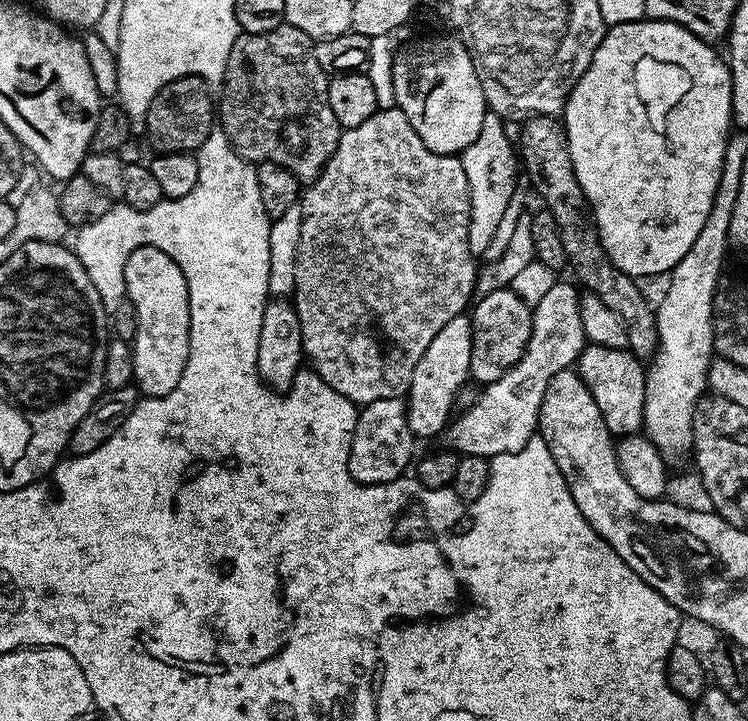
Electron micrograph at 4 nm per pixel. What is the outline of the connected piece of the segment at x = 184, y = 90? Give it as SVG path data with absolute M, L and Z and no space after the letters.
M183 76L171 80L166 86L159 88L151 97L148 108L148 140L152 143L152 152L191 152L195 153L214 132L214 96L208 85L200 76Z

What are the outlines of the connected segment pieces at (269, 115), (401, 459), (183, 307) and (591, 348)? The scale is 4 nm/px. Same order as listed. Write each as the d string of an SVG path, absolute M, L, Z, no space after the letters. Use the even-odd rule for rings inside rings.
M287 22L278 25L274 30L262 34L243 33L236 37L234 46L230 46L230 58L226 62L226 70L222 87L218 92L218 128L230 142L230 146L244 160L259 162L261 160L278 160L282 166L291 168L294 175L300 179L301 185L313 184L324 167L325 157L308 156L320 144L320 136L312 128L296 128L288 149L284 152L284 140L280 131L288 120L288 112L322 112L330 113L330 98L328 97L329 73L318 66L318 58L314 58L314 41L312 37L302 34L293 24ZM297 156L300 161L295 164L292 159Z
M382 398L378 402L370 402L359 409L354 438L350 442L350 458L348 469L353 478L360 484L391 484L405 475L404 471L413 463L412 443L414 437L408 425L408 405L401 398Z
M142 246L126 258L124 291L137 311L137 334L132 344L135 387L145 397L170 394L178 386L190 354L190 298L186 278L178 262L168 259L154 246Z
M588 344L578 361L578 371L582 382L590 390L598 411L602 413L602 422L606 422L613 437L635 436L644 426L644 399L646 398L645 365L627 348L607 348L597 344Z

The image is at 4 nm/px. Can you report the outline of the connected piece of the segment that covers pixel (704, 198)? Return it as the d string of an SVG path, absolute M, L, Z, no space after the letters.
M645 18L611 25L605 31L598 50L594 50L594 58L588 69L576 79L572 93L562 113L564 135L568 138L568 149L574 166L574 174L578 178L578 186L582 186L582 194L592 207L592 217L596 219L596 229L600 235L606 254L614 262L618 270L627 276L660 276L671 273L682 258L686 258L686 250L694 246L694 238L698 238L702 226L706 222L706 214L710 214L710 206L714 202L714 194L718 190L718 178L722 174L724 151L728 145L728 137L732 123L732 73L728 71L725 57L715 52L713 45L707 40L699 40L690 30L681 24L669 20Z

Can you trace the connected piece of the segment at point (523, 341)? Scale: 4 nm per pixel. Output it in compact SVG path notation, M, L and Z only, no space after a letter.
M510 286L481 296L471 305L472 349L468 375L477 384L487 386L498 382L502 374L510 371L524 357L530 342L532 309Z

